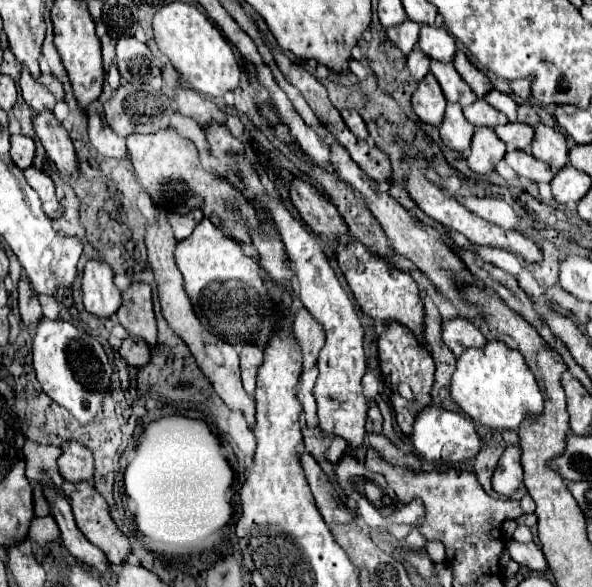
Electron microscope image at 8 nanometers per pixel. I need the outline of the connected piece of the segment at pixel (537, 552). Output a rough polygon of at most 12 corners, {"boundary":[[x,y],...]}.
{"boundary":[[535,542],[505,544],[509,556],[529,570],[547,568]]}

